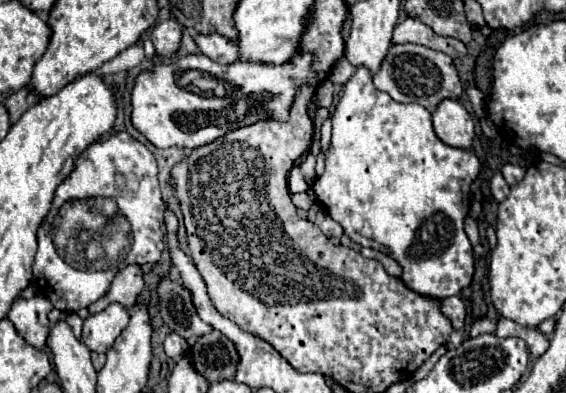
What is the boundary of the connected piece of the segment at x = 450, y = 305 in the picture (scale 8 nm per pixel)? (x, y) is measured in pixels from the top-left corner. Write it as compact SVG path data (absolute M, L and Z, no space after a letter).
M424 296L428 300L436 300L440 304L440 312L444 312L448 316L448 320L452 320L453 331L448 342L448 348L456 348L463 341L465 305L458 296L450 296L450 298L436 298L436 296Z

